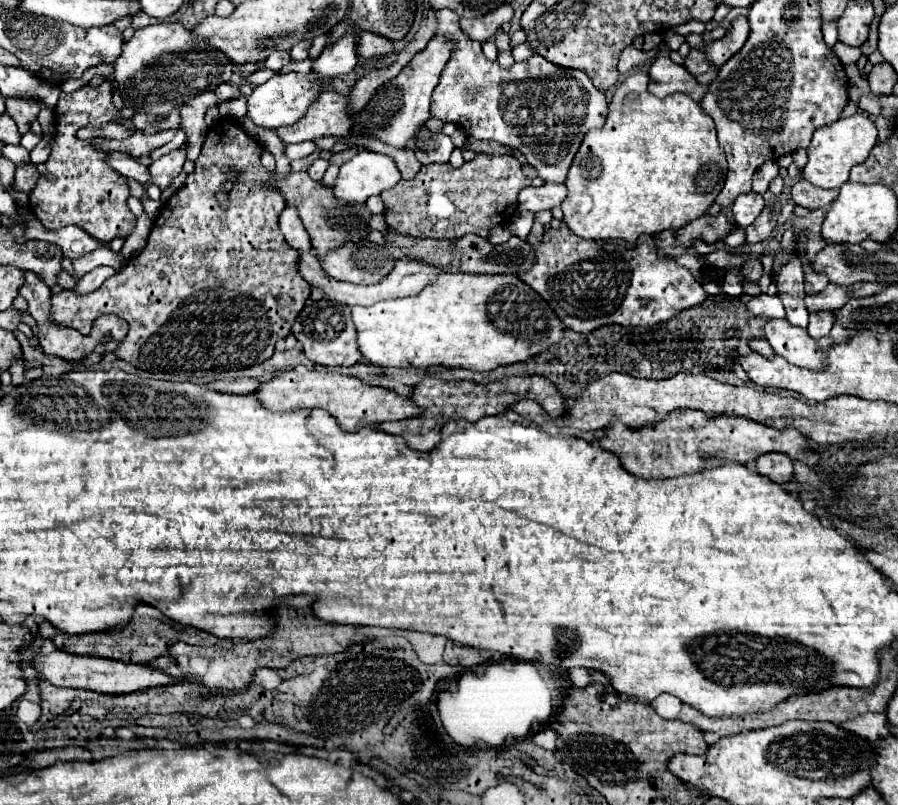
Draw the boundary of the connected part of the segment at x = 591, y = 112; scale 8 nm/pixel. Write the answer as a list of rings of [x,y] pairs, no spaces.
[[[438,10],[436,22],[436,36],[444,36],[452,42],[452,54],[432,96],[432,116],[462,126],[470,140],[496,140],[504,146],[516,148],[536,168],[538,178],[544,182],[564,182],[584,134],[592,128],[604,126],[608,112],[604,92],[600,92],[584,72],[552,64],[540,54],[532,54],[528,60],[516,62],[512,68],[502,68],[498,62],[486,60],[480,44],[468,40],[464,32],[460,32],[460,18],[452,10]]]

